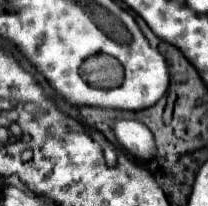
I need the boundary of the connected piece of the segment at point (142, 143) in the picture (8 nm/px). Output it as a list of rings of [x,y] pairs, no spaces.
[[[118,118],[114,120],[114,134],[116,140],[136,158],[148,160],[154,156],[156,146],[154,146],[154,136],[152,132],[138,120],[126,120]]]

